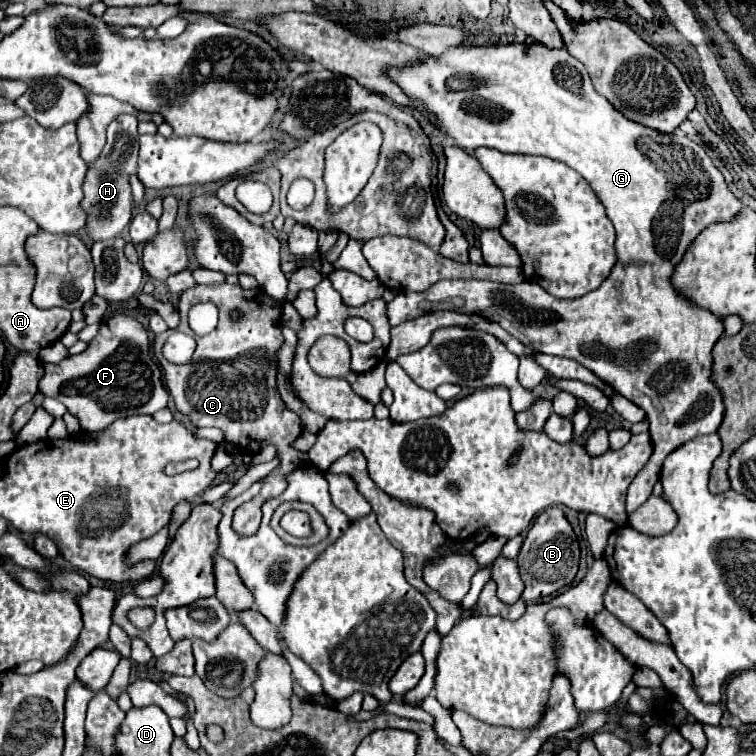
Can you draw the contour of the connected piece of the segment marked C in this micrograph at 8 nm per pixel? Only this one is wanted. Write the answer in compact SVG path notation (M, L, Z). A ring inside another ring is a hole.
M222 283L222 285L216 285L216 287L196 285L196 287L192 287L192 289L186 289L186 291L180 295L178 313L180 313L180 327L178 327L178 331L188 333L188 335L190 335L190 337L194 337L194 341L198 343L198 347L196 347L196 351L194 351L192 359L190 359L188 363L184 363L184 365L176 365L176 363L170 363L168 359L164 359L164 355L162 355L162 347L164 347L166 339L168 339L170 329L168 329L166 333L158 335L158 337L156 337L156 341L154 341L154 351L156 351L156 357L158 357L158 361L160 361L162 369L164 369L164 381L166 381L166 387L168 387L170 395L174 397L174 403L176 403L176 407L178 407L178 411L180 411L180 413L184 413L184 415L188 415L188 417L190 417L190 421L192 421L192 423L196 423L196 427L218 427L218 429L222 429L222 431L224 431L224 437L226 437L228 441L238 443L240 447L242 447L242 439L248 439L248 437L250 437L250 439L254 439L254 441L268 441L268 443L276 445L276 447L278 447L278 459L280 459L280 465L278 465L278 467L276 467L276 469L274 469L268 477L264 477L264 487L262 487L262 491L258 493L258 501L260 501L260 503L264 503L266 499L272 499L272 497L282 495L282 493L284 493L284 489L286 489L286 483L284 483L284 475L286 475L286 471L292 471L292 467L296 467L300 461L304 461L304 459L306 459L306 455L290 447L290 443L296 439L296 433L298 433L296 429L292 429L292 423L290 423L290 421L294 421L294 419L290 419L290 417L298 417L298 415L296 415L296 413L292 413L292 411L286 407L286 403L282 401L282 397L280 397L280 393L278 393L278 389L276 389L278 349L280 349L280 327L278 327L278 323L280 323L280 301L272 299L270 295L266 295L266 291L264 291L264 289L260 289L260 287L250 289L250 291L244 291L240 285L228 285L228 283ZM206 301L212 301L212 303L218 307L218 311L220 311L220 321L218 321L218 327L216 327L212 333L208 333L206 337L198 337L198 335L196 335L196 333L188 327L188 309L190 309L192 305L196 305L196 303L206 303ZM232 309L240 309L240 311L242 311L242 319L240 319L240 321L236 321L236 323L234 323L234 321L230 321L230 317L228 317Z

